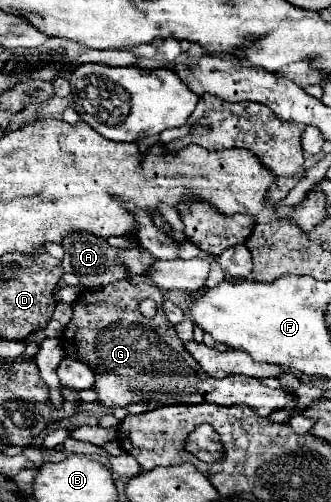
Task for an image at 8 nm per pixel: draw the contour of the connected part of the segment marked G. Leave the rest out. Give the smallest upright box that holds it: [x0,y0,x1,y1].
[60,281,298,417]

